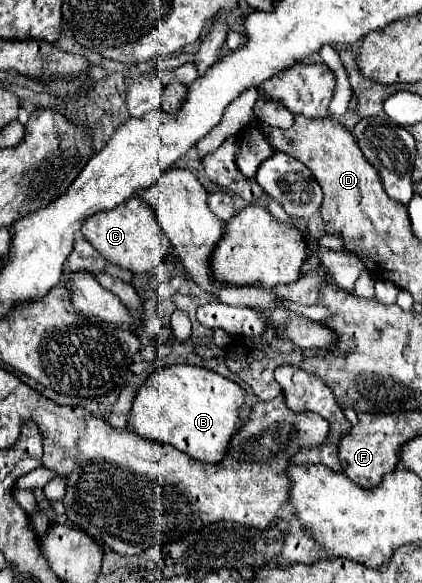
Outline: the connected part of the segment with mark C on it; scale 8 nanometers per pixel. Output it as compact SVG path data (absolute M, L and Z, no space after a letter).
M132 196L108 212L90 216L82 224L82 234L108 262L134 274L154 270L170 250L170 240L166 238L162 226L158 226L158 214L154 214L154 208L140 196Z

